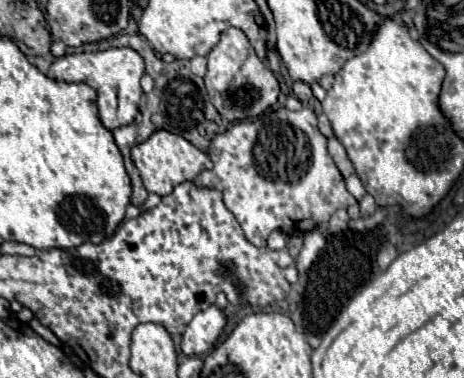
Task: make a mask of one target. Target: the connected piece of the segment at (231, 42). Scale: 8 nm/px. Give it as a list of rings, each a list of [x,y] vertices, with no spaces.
[[[227,28],[221,34],[219,44],[209,52],[207,56],[207,74],[205,74],[205,86],[215,102],[219,114],[225,120],[231,122],[243,122],[247,118],[259,116],[269,106],[277,102],[279,96],[279,82],[273,76],[271,70],[257,58],[249,38],[239,28]]]

